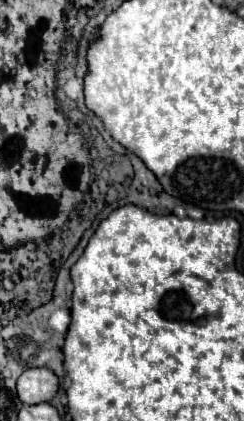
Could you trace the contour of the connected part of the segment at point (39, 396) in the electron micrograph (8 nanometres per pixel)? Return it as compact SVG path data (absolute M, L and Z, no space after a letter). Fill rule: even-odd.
M35 367L23 371L17 379L17 395L27 405L37 405L49 401L59 389L59 381L51 369Z

